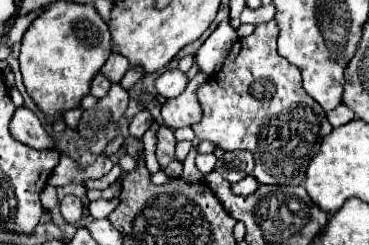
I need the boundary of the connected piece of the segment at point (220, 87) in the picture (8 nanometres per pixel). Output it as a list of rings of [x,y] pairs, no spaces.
[[[274,20],[268,24],[258,24],[248,38],[240,38],[240,50],[232,50],[222,70],[216,76],[212,76],[204,86],[198,88],[198,100],[202,104],[204,116],[192,128],[200,140],[210,140],[222,150],[252,152],[256,162],[252,176],[260,184],[298,186],[306,180],[306,168],[312,156],[318,152],[324,136],[332,132],[332,126],[326,120],[326,112],[320,108],[320,104],[316,104],[304,92],[300,70],[282,56],[278,56],[276,38],[278,38],[278,26]]]

